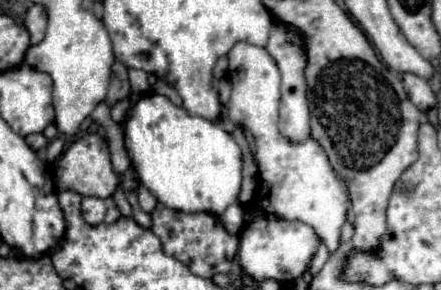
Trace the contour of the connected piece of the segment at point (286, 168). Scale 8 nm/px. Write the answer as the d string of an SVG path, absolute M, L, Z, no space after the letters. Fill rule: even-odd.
M237 43L231 51L229 51L229 81L231 81L231 99L225 105L225 115L239 125L241 129L249 131L253 137L253 151L255 151L255 163L259 167L259 185L261 189L257 191L257 205L263 211L269 213L277 213L285 219L297 219L303 221L307 225L311 225L319 239L325 243L325 247L329 249L329 253L335 253L341 245L341 227L347 221L347 209L349 209L349 197L347 191L343 187L343 183L339 181L339 177L333 173L329 159L325 157L325 151L321 149L321 145L317 141L313 141L311 137L301 143L301 145L293 145L289 143L277 129L277 121L279 121L279 83L281 83L281 73L277 69L275 59L265 51L265 47L257 47L257 45L249 45L249 43Z

